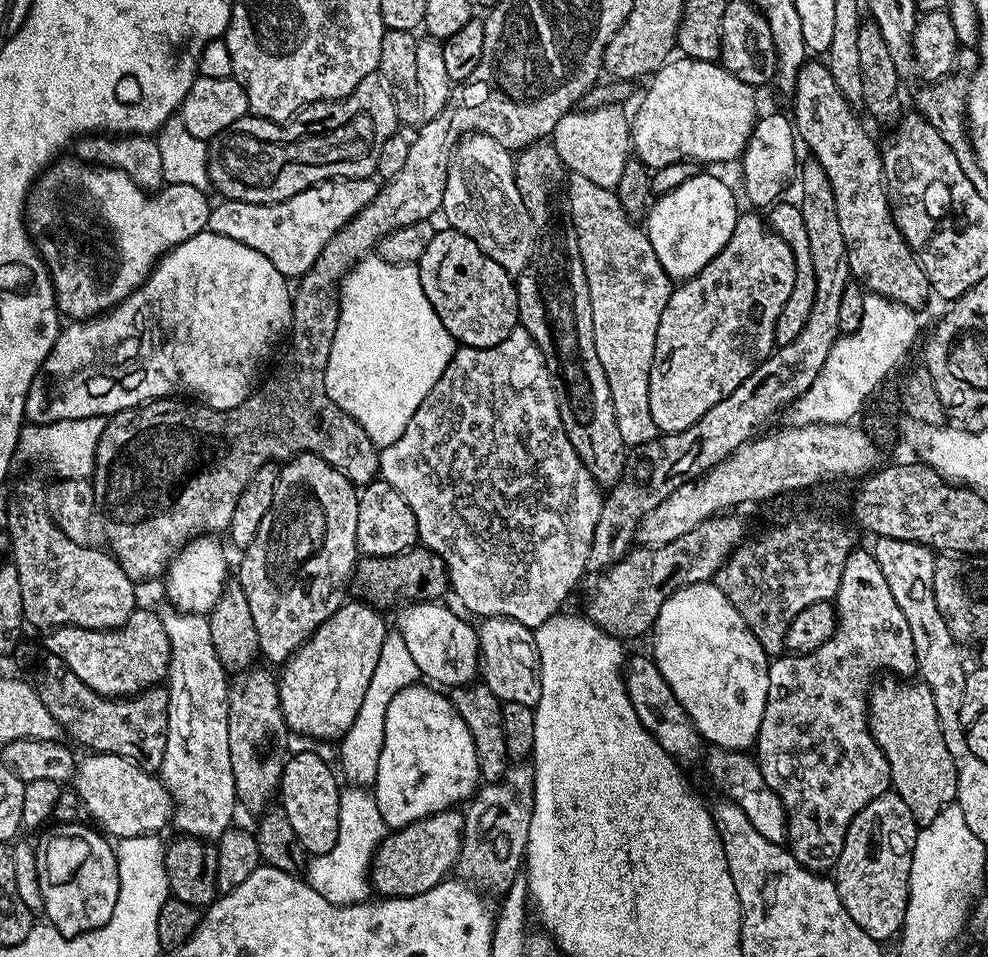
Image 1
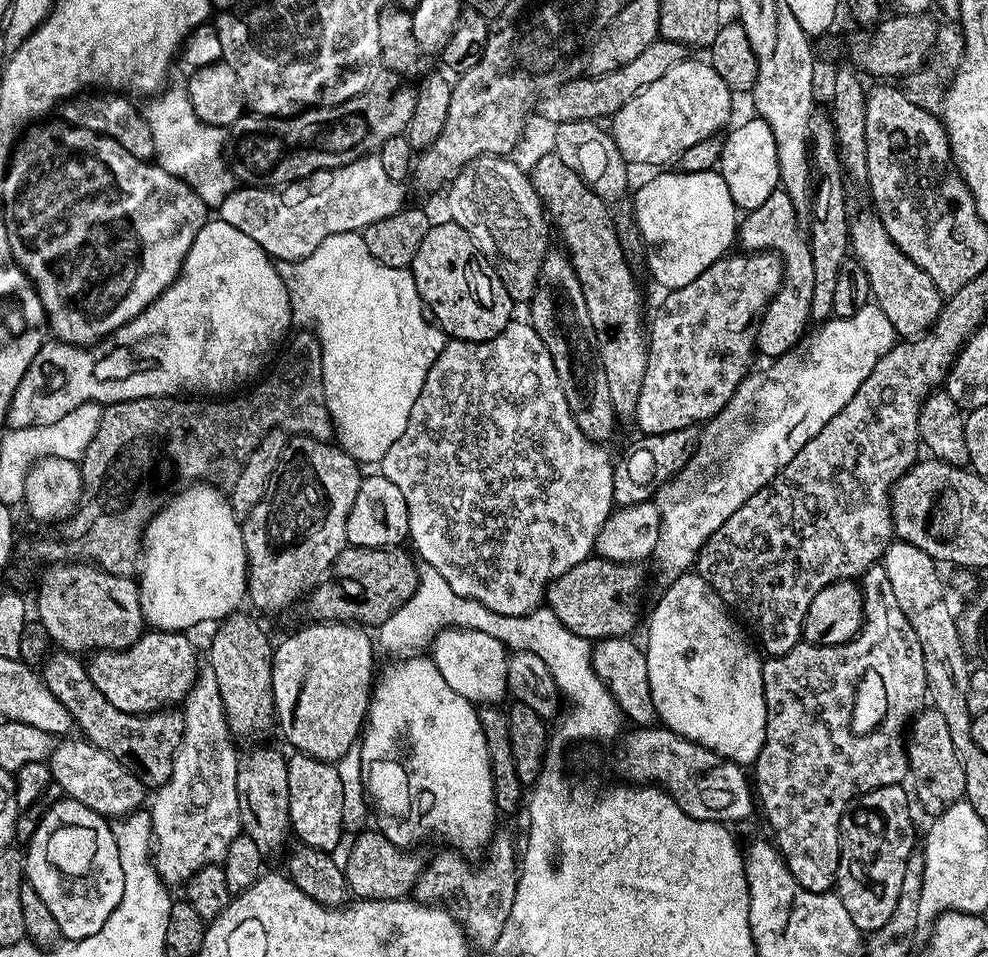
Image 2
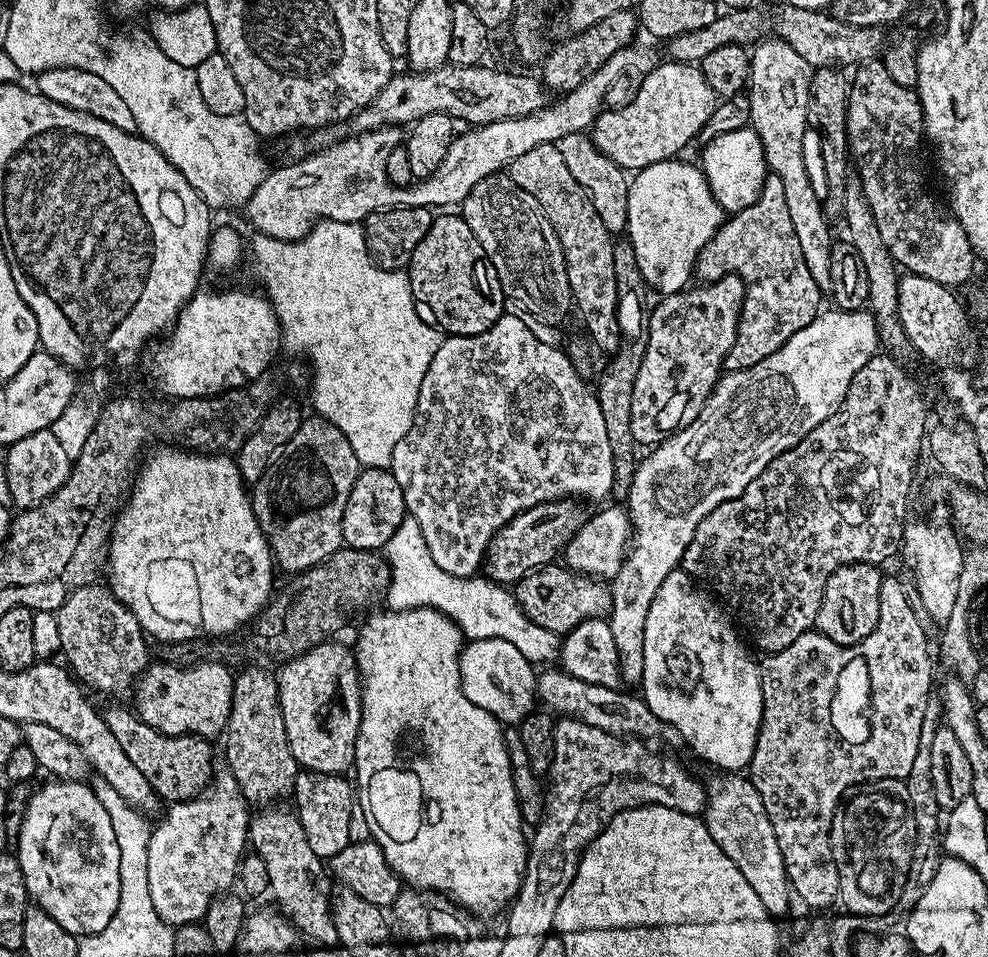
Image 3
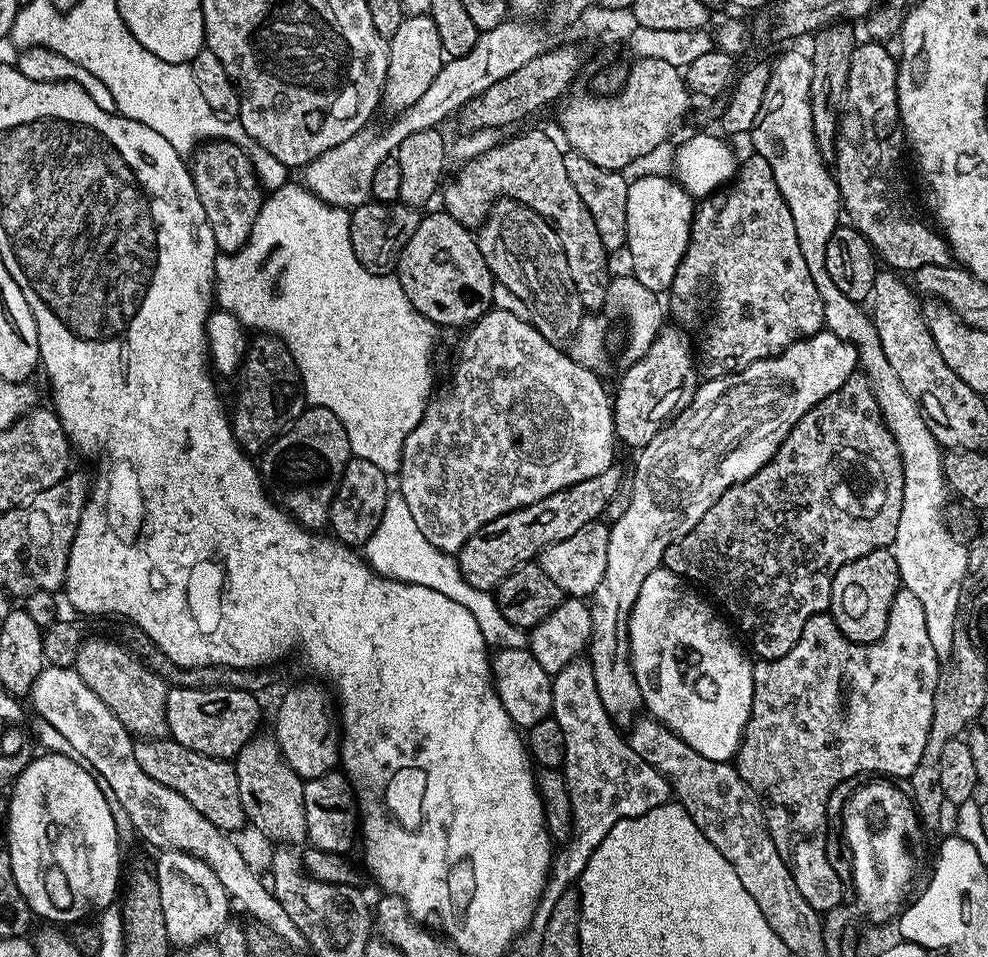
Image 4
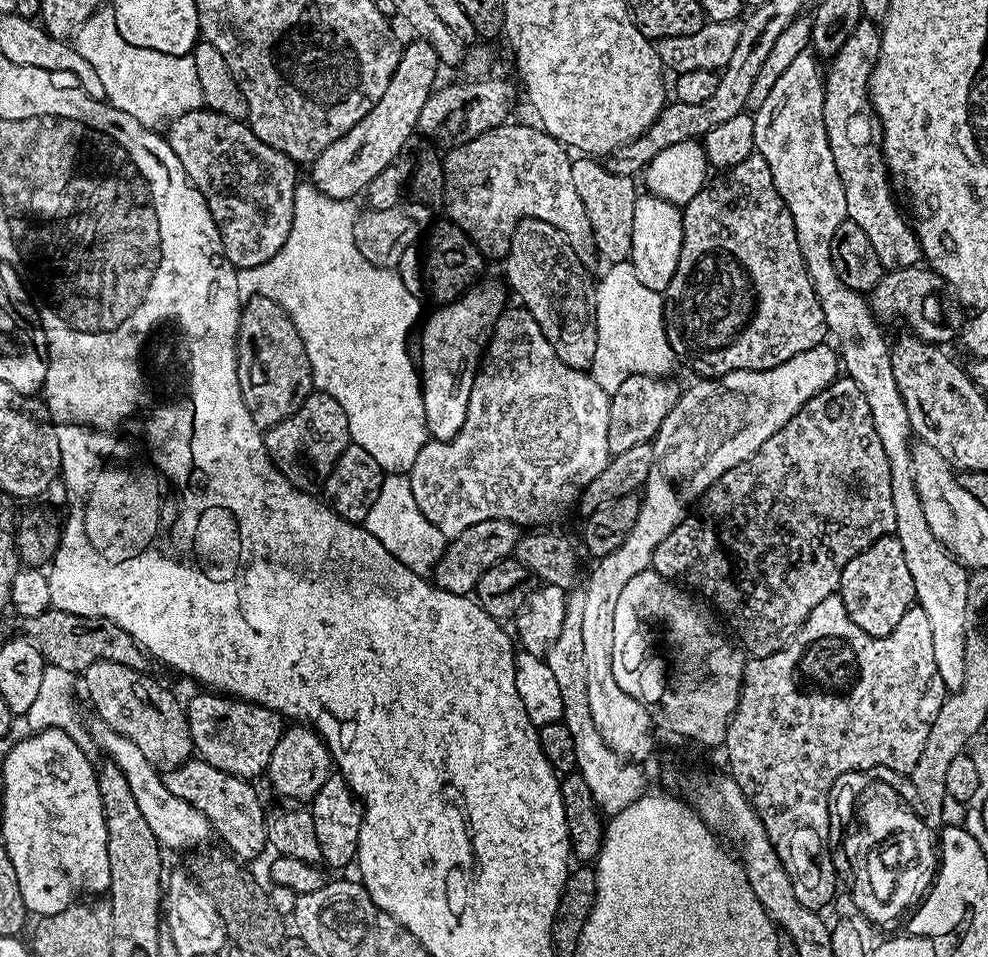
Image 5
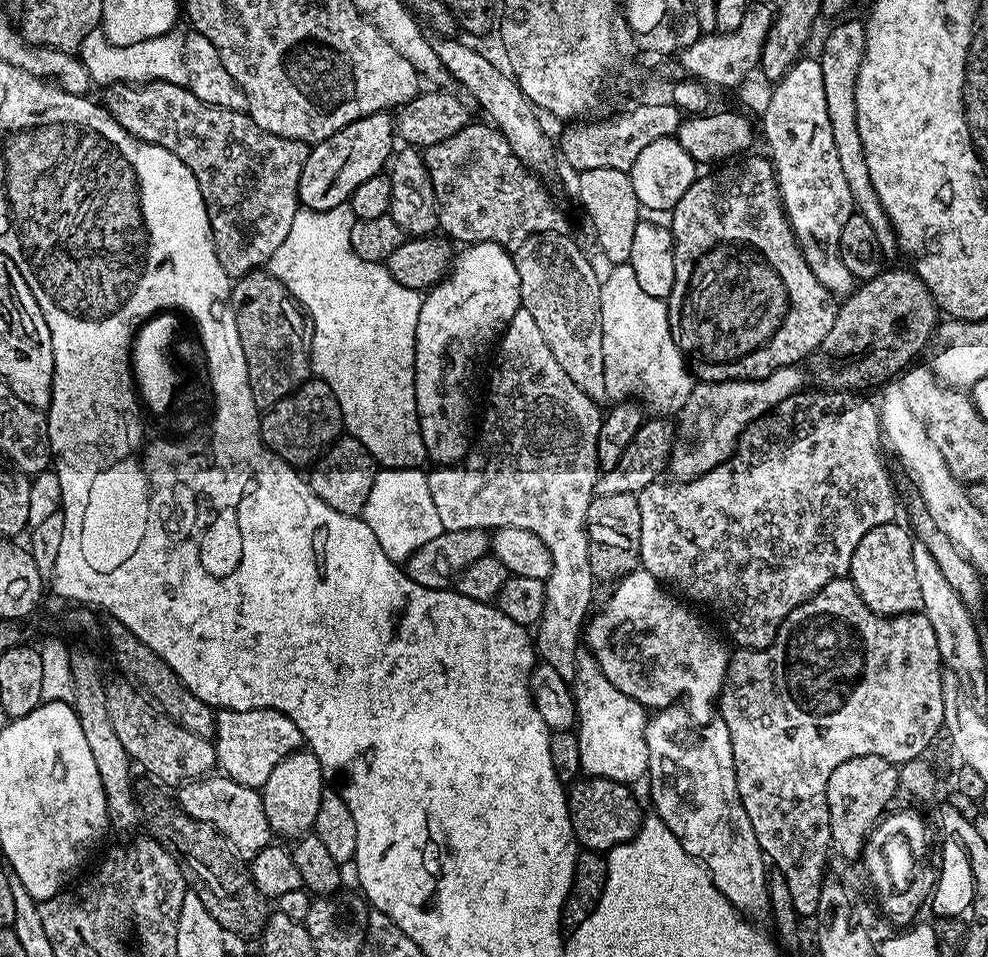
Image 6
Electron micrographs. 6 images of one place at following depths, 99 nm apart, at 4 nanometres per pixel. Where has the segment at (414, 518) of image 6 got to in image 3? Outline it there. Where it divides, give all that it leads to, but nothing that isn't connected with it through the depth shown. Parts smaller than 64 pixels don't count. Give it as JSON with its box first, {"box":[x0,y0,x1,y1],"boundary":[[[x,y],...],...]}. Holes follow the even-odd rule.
{"box":[382,515,561,662],"boundary":[[[405,515],[404,520],[398,526],[398,530],[394,530],[394,536],[390,538],[390,542],[384,545],[382,552],[392,571],[392,581],[386,597],[386,604],[389,609],[401,612],[411,608],[433,608],[441,612],[442,615],[449,616],[460,627],[461,632],[469,641],[502,638],[506,642],[514,642],[514,646],[518,646],[518,650],[522,650],[522,654],[526,654],[526,658],[533,662],[539,662],[539,660],[552,662],[557,659],[561,646],[558,636],[548,629],[543,629],[542,626],[535,625],[523,613],[516,603],[515,595],[505,585],[497,584],[491,578],[480,580],[479,575],[455,576],[454,574],[446,574],[446,570],[442,570],[442,566],[438,566],[438,562],[434,562],[434,558],[430,555],[430,546],[426,546],[426,538],[422,538],[422,530],[413,516]]]}

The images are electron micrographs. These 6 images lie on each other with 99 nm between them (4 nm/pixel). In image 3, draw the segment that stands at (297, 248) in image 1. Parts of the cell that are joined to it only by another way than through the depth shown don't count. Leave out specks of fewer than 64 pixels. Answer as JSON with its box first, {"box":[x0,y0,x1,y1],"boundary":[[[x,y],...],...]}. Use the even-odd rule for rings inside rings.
{"box":[246,42,662,240],"boundary":[[[640,42],[618,50],[616,54],[600,66],[592,76],[586,78],[578,88],[563,93],[554,104],[544,105],[534,114],[524,115],[522,118],[495,120],[488,125],[477,125],[471,129],[472,142],[453,143],[453,147],[446,152],[440,166],[434,173],[421,177],[418,181],[405,188],[394,188],[386,178],[386,154],[390,150],[401,147],[402,132],[399,127],[376,128],[372,132],[352,134],[349,140],[341,144],[329,143],[327,146],[305,155],[303,158],[293,159],[293,164],[285,168],[273,167],[267,178],[254,190],[254,194],[248,199],[246,211],[248,220],[256,227],[255,231],[261,236],[269,236],[275,240],[300,240],[312,229],[317,220],[333,220],[334,222],[350,222],[355,224],[363,222],[366,217],[375,212],[382,212],[385,208],[426,208],[430,210],[442,210],[444,206],[461,205],[469,196],[470,190],[481,181],[482,178],[501,173],[514,161],[542,144],[556,143],[568,134],[587,131],[597,117],[604,111],[611,111],[621,107],[620,79],[623,76],[636,76],[643,78],[648,72],[653,72],[657,64],[661,63],[662,56],[652,48],[643,48]]]}

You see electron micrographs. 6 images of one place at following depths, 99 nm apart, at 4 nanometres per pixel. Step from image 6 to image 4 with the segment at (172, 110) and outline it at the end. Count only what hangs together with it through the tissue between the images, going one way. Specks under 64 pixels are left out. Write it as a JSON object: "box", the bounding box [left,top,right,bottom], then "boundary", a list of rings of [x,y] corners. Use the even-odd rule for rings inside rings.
{"box":[190,140,262,253],"boundary":[[[213,140],[205,143],[191,157],[190,171],[196,187],[198,198],[202,202],[202,210],[206,210],[206,218],[210,222],[210,230],[214,230],[214,242],[221,253],[236,252],[250,238],[252,227],[260,214],[262,203],[262,185],[252,167],[252,157],[241,145],[233,144],[231,140]]]}

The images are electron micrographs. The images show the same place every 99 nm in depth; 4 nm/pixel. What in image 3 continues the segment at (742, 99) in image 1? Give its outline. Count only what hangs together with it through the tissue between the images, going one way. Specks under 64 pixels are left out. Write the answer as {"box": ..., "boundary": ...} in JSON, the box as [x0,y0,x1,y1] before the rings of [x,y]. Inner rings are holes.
{"box":[590,62,718,170],"boundary":[[[661,62],[639,84],[640,89],[629,104],[627,101],[621,107],[601,113],[590,132],[598,150],[625,170],[639,170],[654,162],[679,157],[680,151],[699,137],[718,103],[695,64]]]}

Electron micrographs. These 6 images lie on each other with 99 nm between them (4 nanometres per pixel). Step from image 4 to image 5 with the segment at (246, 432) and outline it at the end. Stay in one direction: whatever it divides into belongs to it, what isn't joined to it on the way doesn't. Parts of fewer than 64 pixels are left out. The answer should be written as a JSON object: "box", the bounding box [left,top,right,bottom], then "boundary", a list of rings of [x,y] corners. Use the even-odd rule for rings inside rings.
{"box":[236,296,314,430],"boundary":[[[249,296],[243,301],[236,331],[236,365],[246,410],[250,410],[250,418],[254,418],[262,430],[273,428],[294,414],[314,391],[306,346],[292,319],[284,313],[282,306],[270,302],[270,298]]]}

